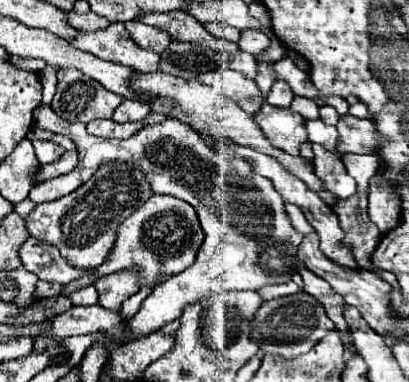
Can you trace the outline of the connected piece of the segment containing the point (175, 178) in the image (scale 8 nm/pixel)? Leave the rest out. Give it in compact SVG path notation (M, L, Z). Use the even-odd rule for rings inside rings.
M41 104L33 112L35 126L65 134L75 140L79 148L79 164L71 174L35 184L29 192L29 200L35 204L61 198L81 184L85 184L99 164L127 162L145 172L155 194L171 194L189 202L205 232L205 240L197 252L197 260L185 272L167 278L157 284L149 298L141 304L139 312L129 320L131 332L137 338L157 332L161 326L179 320L185 306L201 302L205 296L217 296L229 290L257 290L267 284L289 282L297 272L297 246L303 240L285 212L283 198L273 184L255 174L247 162L227 158L223 168L217 166L217 154L201 140L201 136L181 120L165 120L155 126L147 126L127 140L103 140L89 136L83 124L71 124Z

